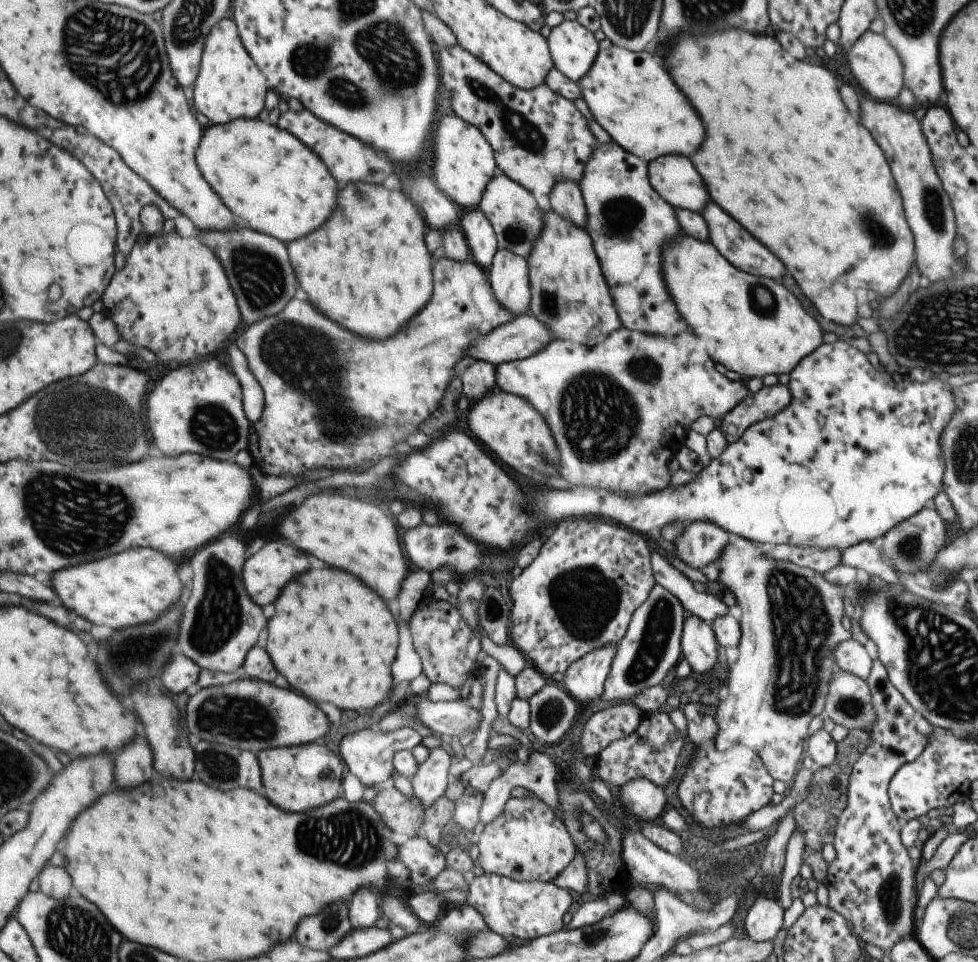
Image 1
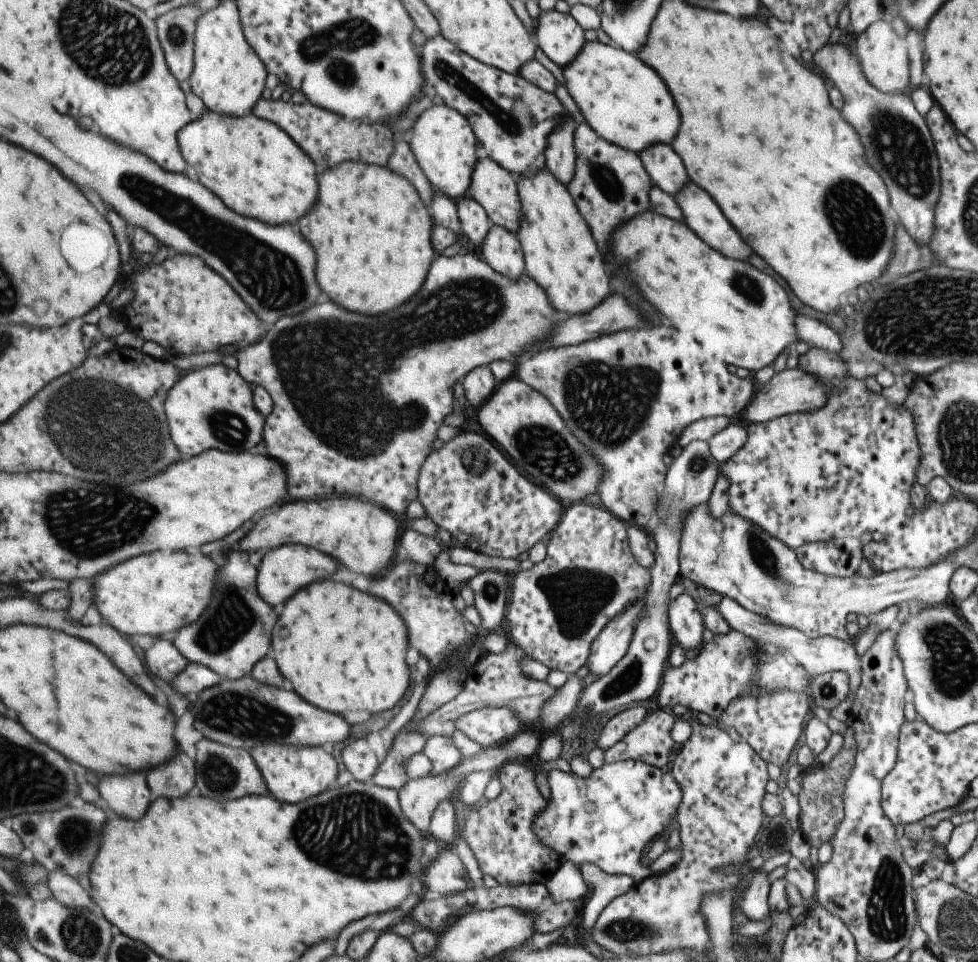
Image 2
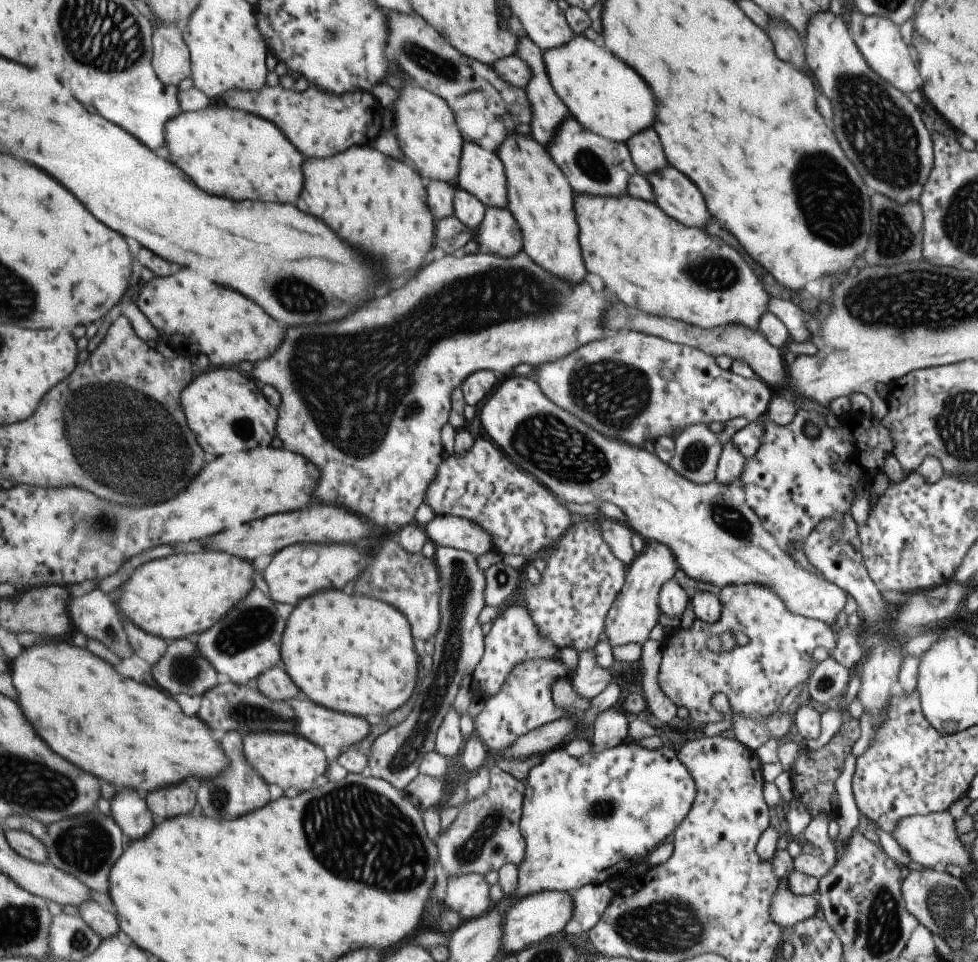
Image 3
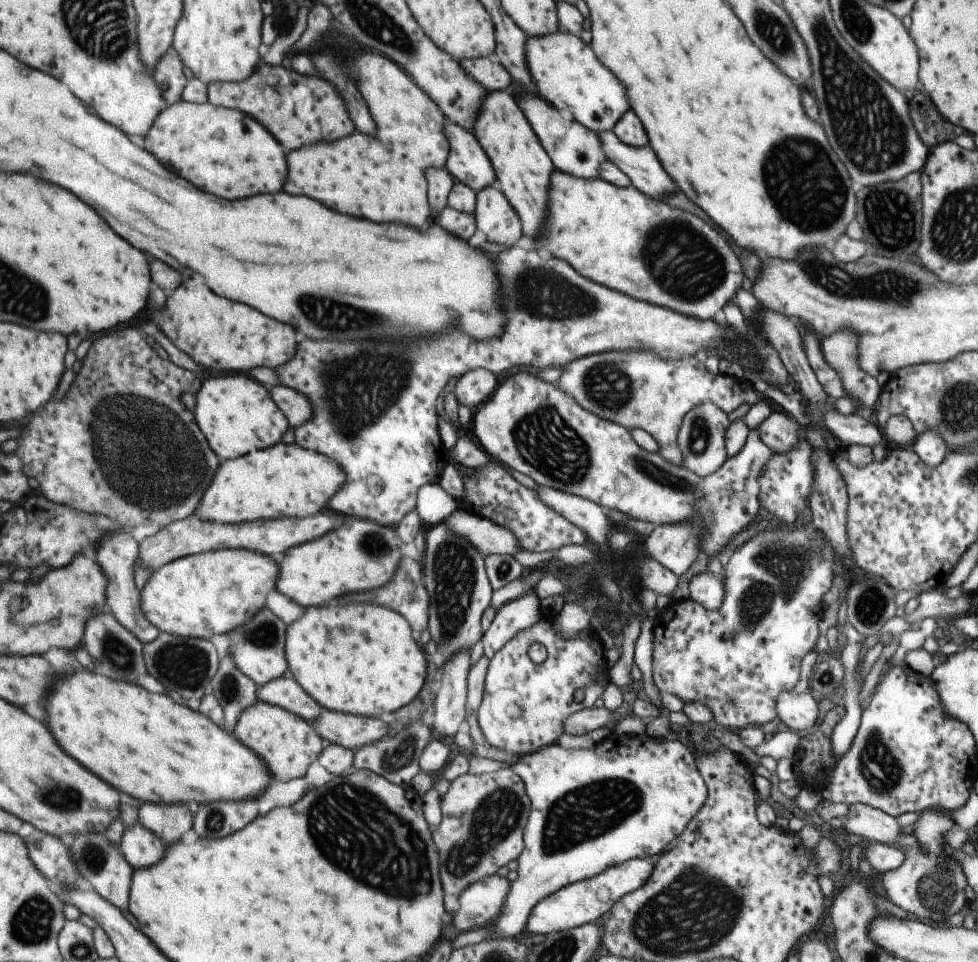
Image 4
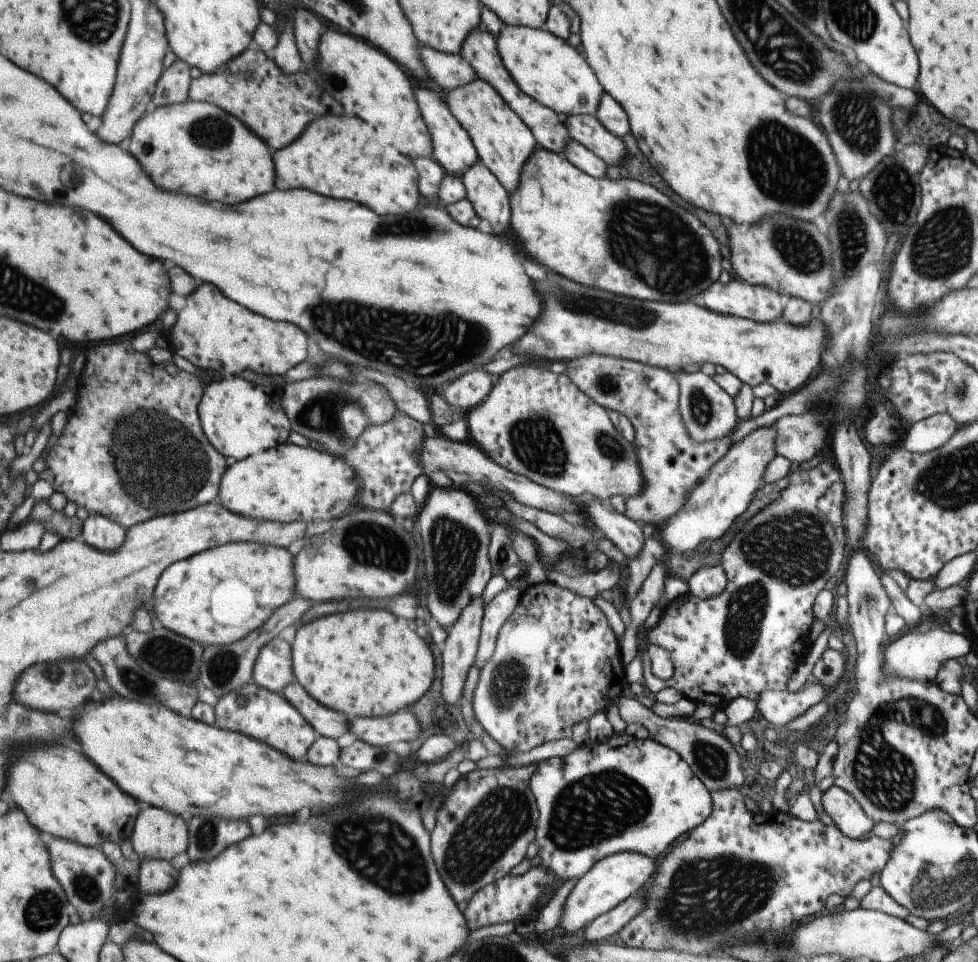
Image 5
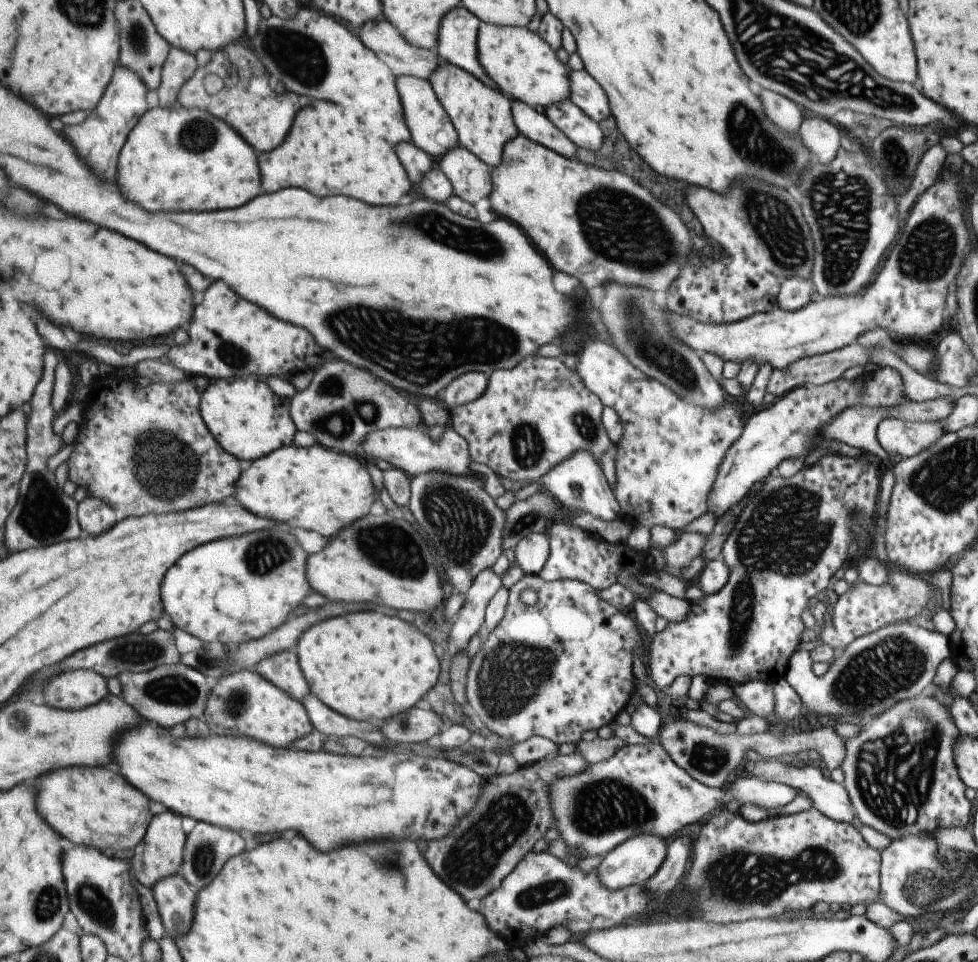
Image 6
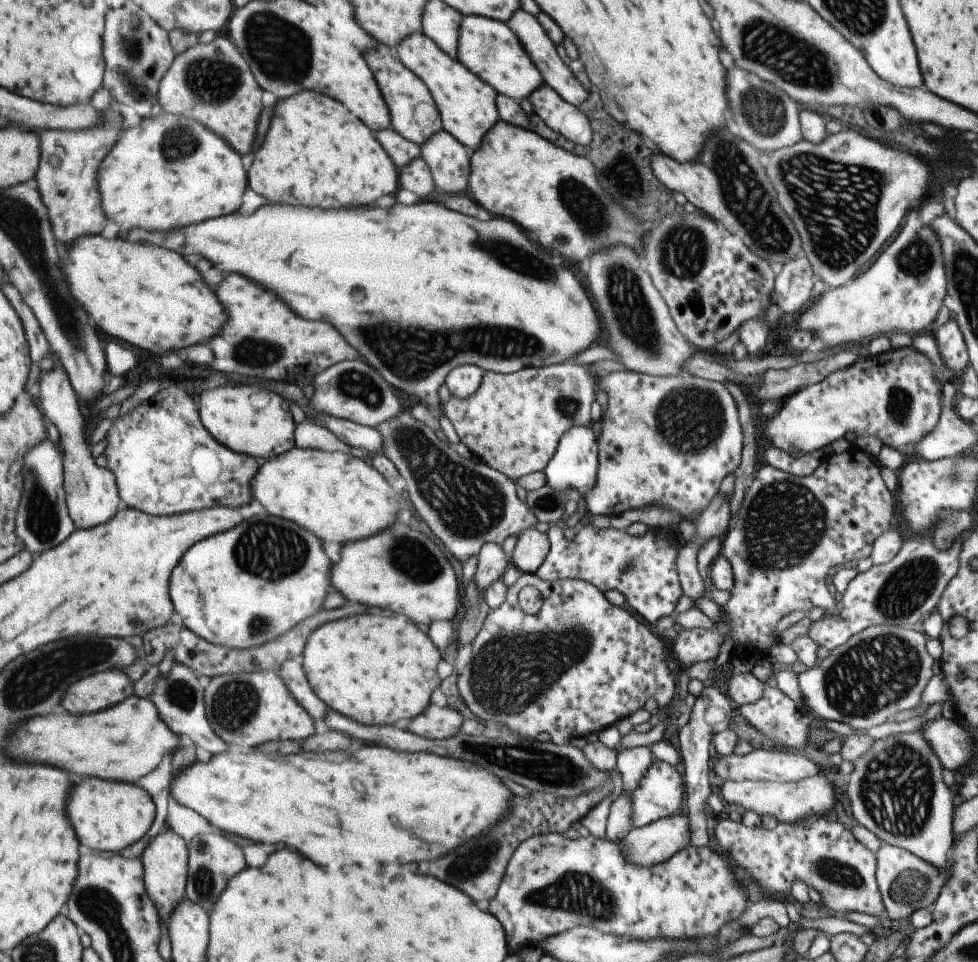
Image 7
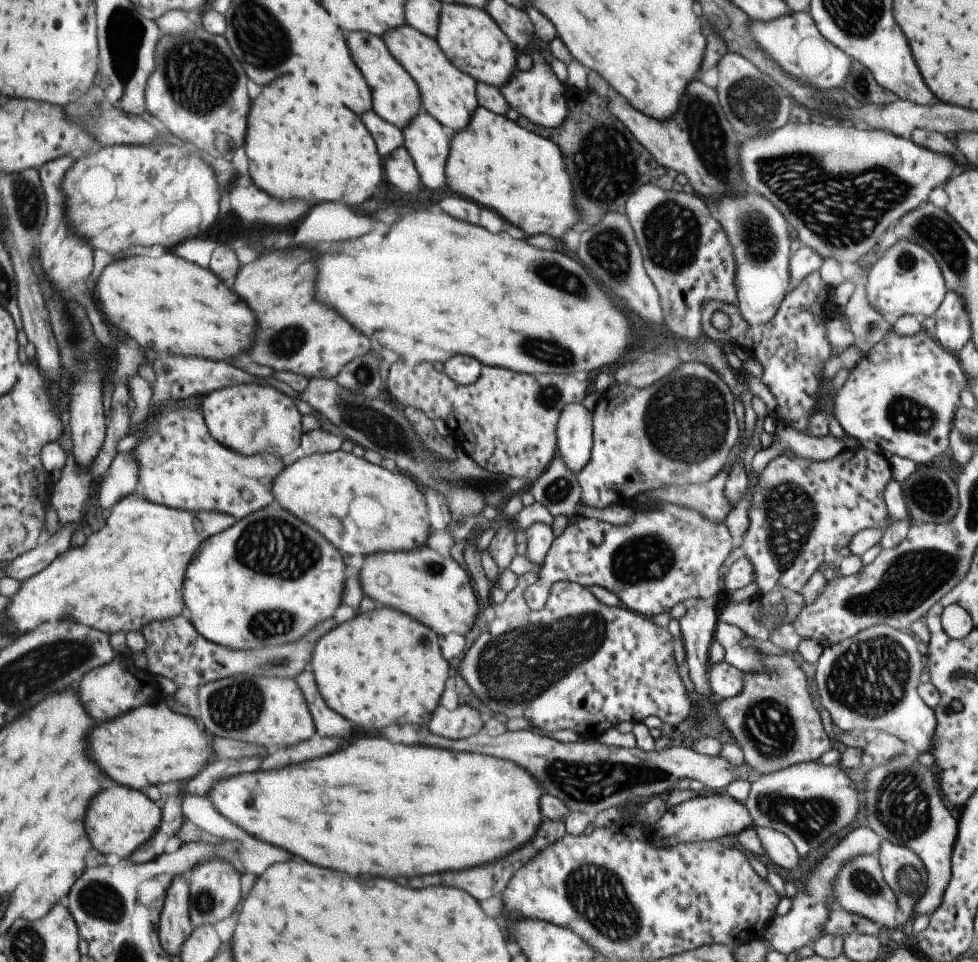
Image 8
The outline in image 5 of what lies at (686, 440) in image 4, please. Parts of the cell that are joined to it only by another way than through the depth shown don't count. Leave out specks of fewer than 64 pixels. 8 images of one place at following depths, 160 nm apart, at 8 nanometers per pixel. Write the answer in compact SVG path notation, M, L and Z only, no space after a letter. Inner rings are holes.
M672 370L678 386L678 409L685 425L687 434L694 441L719 441L727 437L736 423L736 410L733 399L712 379L700 370L680 371Z

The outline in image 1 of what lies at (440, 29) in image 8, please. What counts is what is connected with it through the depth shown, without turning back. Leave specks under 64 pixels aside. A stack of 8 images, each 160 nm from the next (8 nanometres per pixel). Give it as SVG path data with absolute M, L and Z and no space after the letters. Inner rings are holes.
M612 45L606 50L598 50L588 73L576 81L580 98L585 102L594 121L609 135L614 144L624 152L641 158L646 164L663 154L681 152L683 156L689 156L703 140L703 126L697 114L655 58L657 56L649 56L645 52L633 53Z

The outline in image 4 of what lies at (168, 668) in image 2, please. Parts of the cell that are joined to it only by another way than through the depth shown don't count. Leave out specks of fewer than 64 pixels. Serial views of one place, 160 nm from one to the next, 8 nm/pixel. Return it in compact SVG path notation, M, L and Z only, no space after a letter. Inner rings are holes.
M117 530L117 532L111 532L109 538L105 538L105 542L97 550L99 550L97 552L99 562L101 562L103 570L105 570L105 574L109 574L109 578L111 578L111 584L109 584L109 606L111 606L113 614L117 616L117 620L131 634L135 634L141 640L141 643L149 644L149 642L153 642L159 634L157 628L151 626L143 616L143 610L141 610L141 594L137 590L135 574L133 574L133 564L137 562L137 554L139 554L137 540L131 536L131 532Z

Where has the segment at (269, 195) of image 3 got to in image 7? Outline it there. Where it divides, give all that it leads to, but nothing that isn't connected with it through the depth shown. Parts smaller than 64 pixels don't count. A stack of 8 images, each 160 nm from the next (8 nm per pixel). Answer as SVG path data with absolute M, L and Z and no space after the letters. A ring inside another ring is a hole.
M161 112L120 134L101 165L101 196L105 198L107 218L115 220L121 238L127 238L127 234L137 228L145 232L167 232L231 214L241 202L245 180L241 157L228 143L196 120Z

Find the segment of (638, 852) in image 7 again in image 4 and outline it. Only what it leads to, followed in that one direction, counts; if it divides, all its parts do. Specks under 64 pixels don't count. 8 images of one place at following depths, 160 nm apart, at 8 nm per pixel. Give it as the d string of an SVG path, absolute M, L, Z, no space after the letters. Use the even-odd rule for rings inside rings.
M631 859L617 866L605 868L601 874L569 884L543 900L537 902L527 916L524 930L529 934L551 934L573 928L586 923L593 923L605 917L613 902L617 902L623 894L628 894L641 886L653 871L652 859Z

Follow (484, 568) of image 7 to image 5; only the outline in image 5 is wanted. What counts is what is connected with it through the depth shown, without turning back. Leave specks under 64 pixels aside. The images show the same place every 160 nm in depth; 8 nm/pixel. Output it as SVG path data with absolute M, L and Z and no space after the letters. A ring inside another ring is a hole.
M473 597L471 601L466 602L464 609L461 609L456 621L447 628L447 635L444 640L441 655L441 678L440 693L444 698L446 705L455 705L458 702L458 696L461 694L467 671L474 662L474 656L478 647L478 638L480 635L480 624L482 621L483 597Z

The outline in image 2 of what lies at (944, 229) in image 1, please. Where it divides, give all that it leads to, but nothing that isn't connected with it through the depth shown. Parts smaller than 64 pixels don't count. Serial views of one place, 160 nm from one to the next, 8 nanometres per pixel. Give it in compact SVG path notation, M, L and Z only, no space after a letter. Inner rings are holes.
M835 43L821 46L812 54L813 64L843 96L841 118L845 118L861 138L867 164L881 174L889 190L891 209L895 210L900 226L917 242L927 246L935 234L935 204L940 192L940 173L934 145L924 118L921 117L908 93L887 94L869 85L863 78L851 48Z

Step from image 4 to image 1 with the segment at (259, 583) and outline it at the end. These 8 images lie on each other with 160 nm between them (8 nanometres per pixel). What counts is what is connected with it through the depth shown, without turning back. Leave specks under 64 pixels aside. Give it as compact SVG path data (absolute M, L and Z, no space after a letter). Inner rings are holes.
M137 548L99 560L91 564L81 564L64 569L53 574L52 584L58 598L65 600L67 609L89 620L92 624L103 625L112 628L130 628L149 624L160 618L170 607L184 599L184 584L177 576L179 566L157 550L151 548Z

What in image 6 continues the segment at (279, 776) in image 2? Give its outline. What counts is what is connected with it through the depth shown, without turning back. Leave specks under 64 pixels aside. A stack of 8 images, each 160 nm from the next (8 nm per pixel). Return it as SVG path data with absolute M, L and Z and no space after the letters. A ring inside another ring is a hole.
M255 668L219 677L206 698L201 718L217 734L247 737L274 747L287 747L290 742L314 732L300 701L272 685Z

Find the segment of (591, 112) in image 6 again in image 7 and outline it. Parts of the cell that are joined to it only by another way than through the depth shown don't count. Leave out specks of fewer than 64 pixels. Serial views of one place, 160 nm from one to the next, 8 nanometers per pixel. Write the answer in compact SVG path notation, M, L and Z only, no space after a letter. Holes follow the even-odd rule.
M519 10L519 12L512 14L504 23L509 27L509 30L516 34L524 51L530 56L534 67L539 71L547 86L550 86L565 102L572 104L574 107L587 98L589 91L581 87L581 84L572 76L567 65L561 62L557 52L555 52L553 42L547 40L545 32L541 30L541 26L537 24L537 20L531 14Z

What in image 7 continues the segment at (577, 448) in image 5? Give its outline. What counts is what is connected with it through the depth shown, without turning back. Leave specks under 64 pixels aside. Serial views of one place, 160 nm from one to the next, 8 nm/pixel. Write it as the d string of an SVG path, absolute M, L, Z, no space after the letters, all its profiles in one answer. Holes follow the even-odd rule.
M574 362L527 367L514 373L485 372L476 391L470 397L460 399L449 395L443 402L443 414L454 428L458 440L468 448L471 456L493 470L516 481L524 474L543 472L553 456L559 437L571 425L589 425L589 407L595 400L597 378L586 365Z

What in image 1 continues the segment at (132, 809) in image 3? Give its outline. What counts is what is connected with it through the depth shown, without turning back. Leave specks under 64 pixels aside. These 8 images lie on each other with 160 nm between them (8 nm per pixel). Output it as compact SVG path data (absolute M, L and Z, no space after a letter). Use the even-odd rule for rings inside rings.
M139 736L129 748L115 756L115 778L119 788L137 788L157 776L151 766L151 752L145 744L145 736Z

